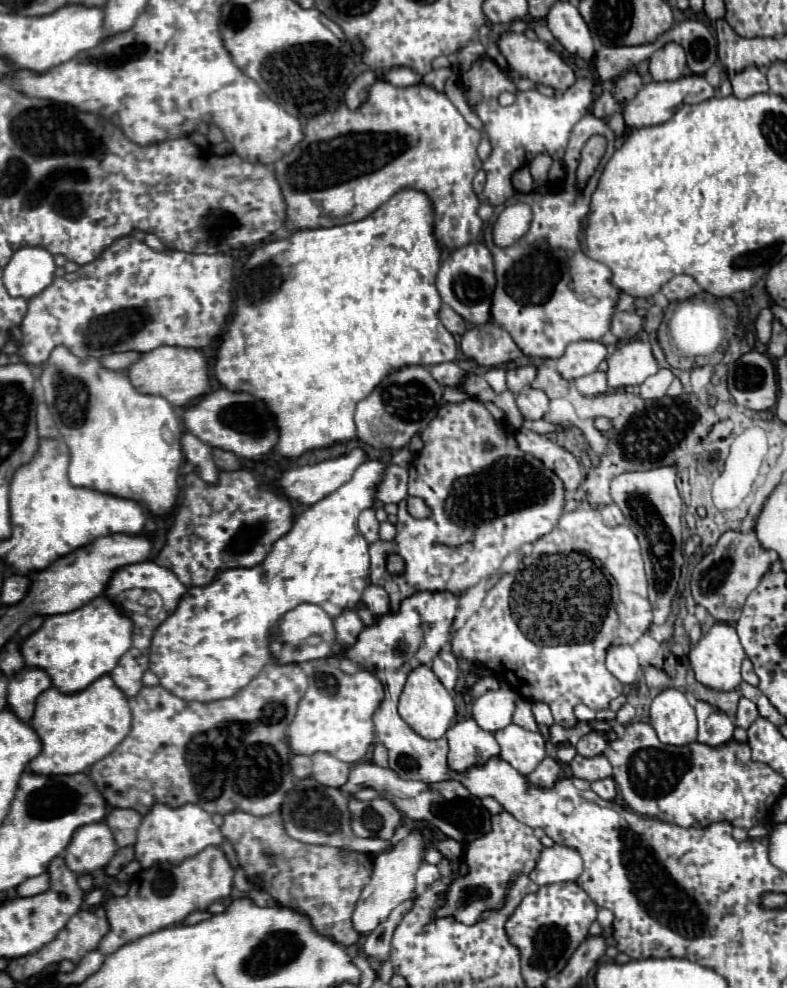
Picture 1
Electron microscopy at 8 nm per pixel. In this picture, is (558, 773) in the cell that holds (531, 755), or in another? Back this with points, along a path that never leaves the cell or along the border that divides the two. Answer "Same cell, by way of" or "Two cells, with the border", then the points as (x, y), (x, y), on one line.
Two cells, with the border (525, 776), (526, 774), (532, 773), (537, 768), (537, 765), (539, 765), (539, 763), (548, 754)

